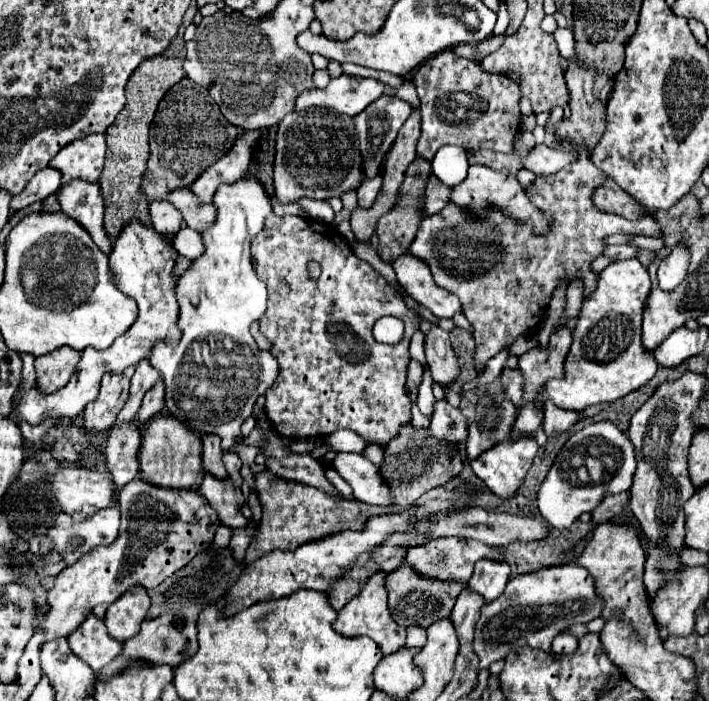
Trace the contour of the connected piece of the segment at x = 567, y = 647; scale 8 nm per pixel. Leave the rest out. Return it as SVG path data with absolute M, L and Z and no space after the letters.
M562 632L560 636L554 638L554 652L556 654L572 654L578 648L578 638L572 636L570 632Z

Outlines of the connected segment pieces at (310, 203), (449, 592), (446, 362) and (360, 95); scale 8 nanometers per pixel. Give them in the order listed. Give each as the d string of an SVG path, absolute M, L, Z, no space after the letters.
M301 198L300 200L297 200L297 203L309 212L309 217L311 220L316 220L318 222L322 222L323 224L331 224L334 217L334 211L325 201Z
M400 566L398 570L386 576L386 590L388 590L388 606L394 622L398 622L404 628L408 626L426 628L430 626L430 622L450 616L454 598L458 598L458 594L464 590L464 584L426 578L420 572L416 572L412 566Z
M432 326L430 334L424 340L424 348L434 384L442 386L442 390L450 388L460 376L460 362L448 340L448 332Z
M338 76L330 80L324 90L312 88L302 92L296 100L296 110L304 110L308 106L328 106L342 114L356 116L368 104L378 100L384 94L384 84L372 78L352 78L352 76Z

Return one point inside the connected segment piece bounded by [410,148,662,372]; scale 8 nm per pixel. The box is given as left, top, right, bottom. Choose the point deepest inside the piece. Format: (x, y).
(505, 277)

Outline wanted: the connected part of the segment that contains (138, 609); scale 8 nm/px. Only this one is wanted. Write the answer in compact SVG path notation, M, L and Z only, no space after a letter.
M134 586L122 598L118 598L106 612L106 628L110 638L118 642L126 642L134 634L138 634L142 620L150 608L150 596L142 586Z

